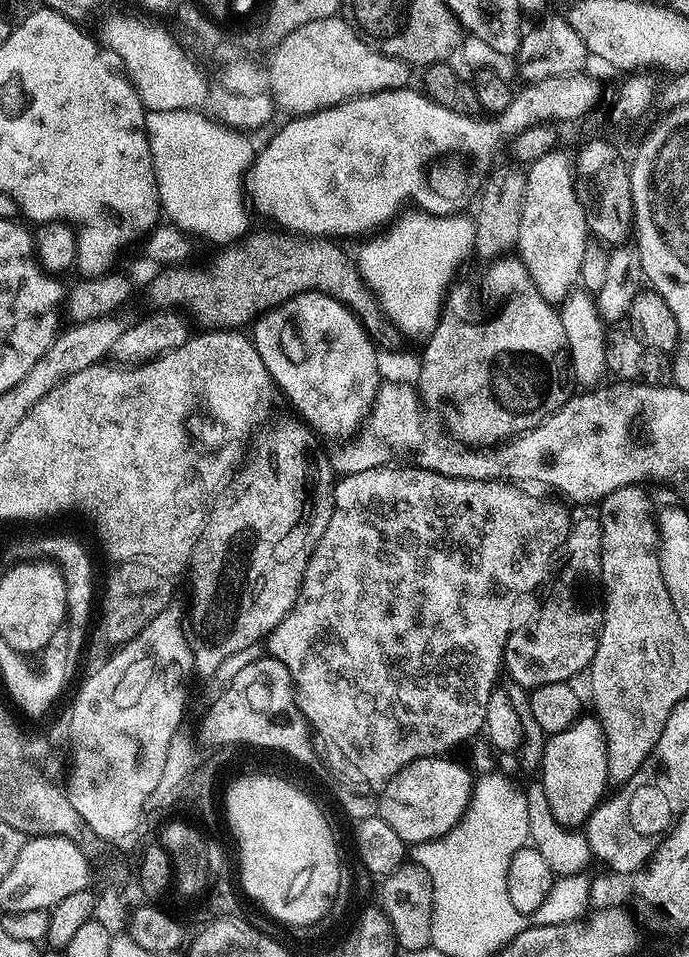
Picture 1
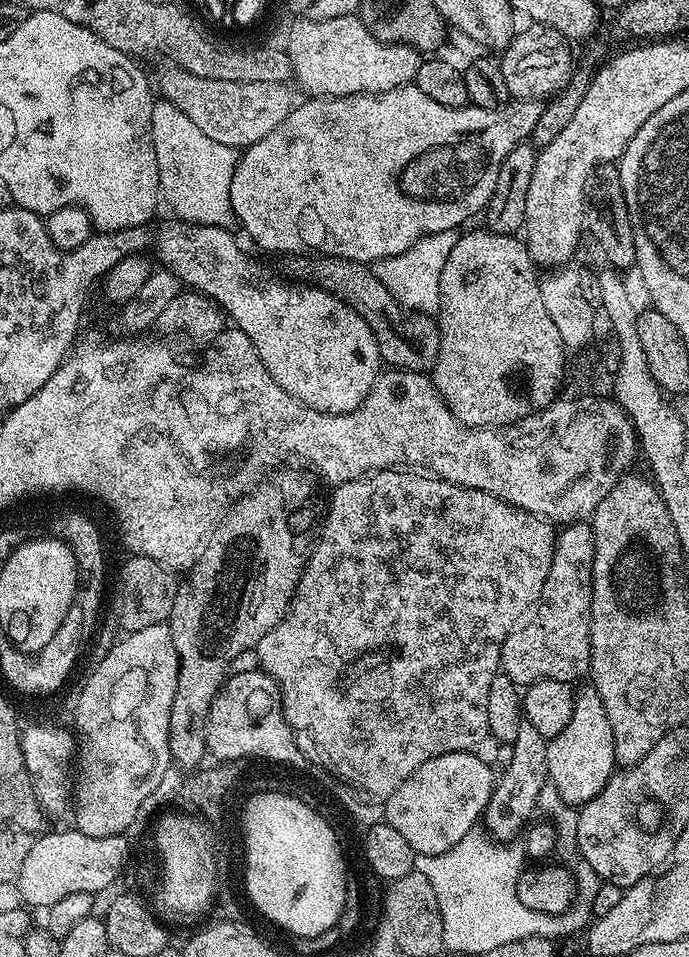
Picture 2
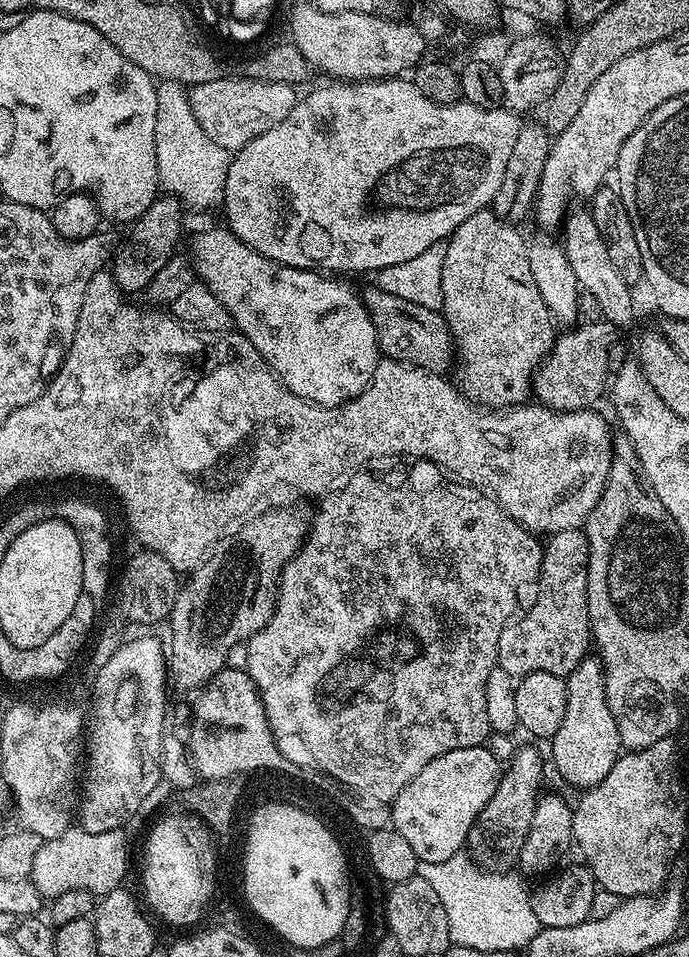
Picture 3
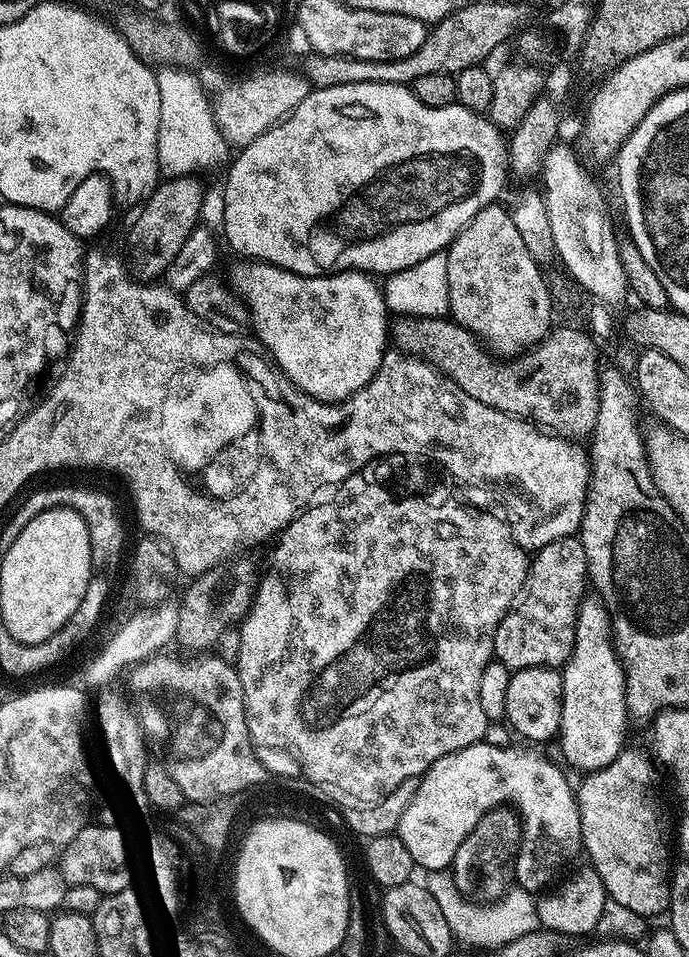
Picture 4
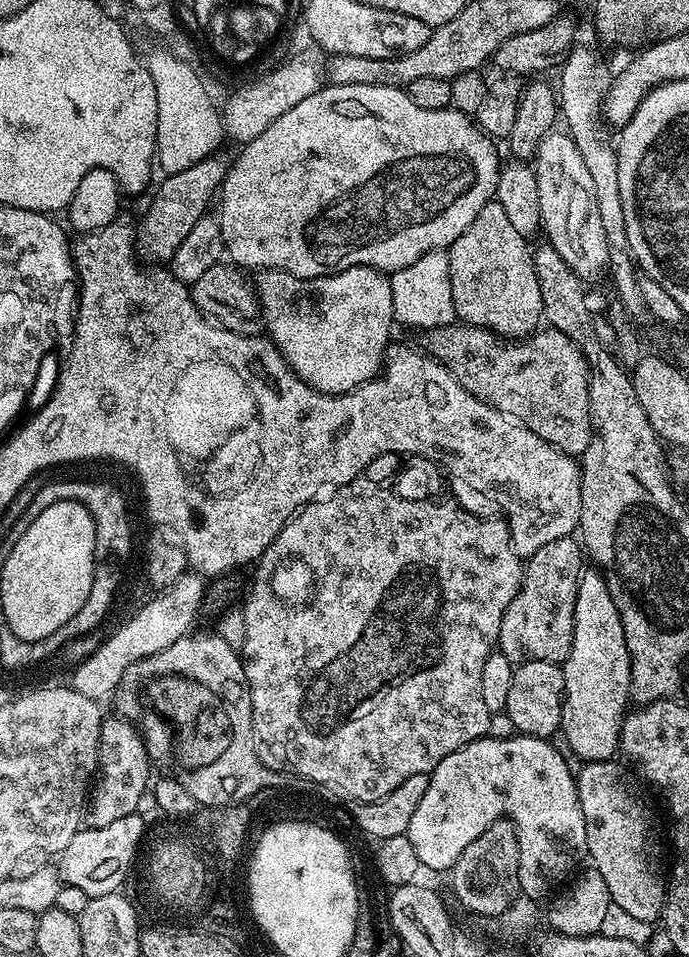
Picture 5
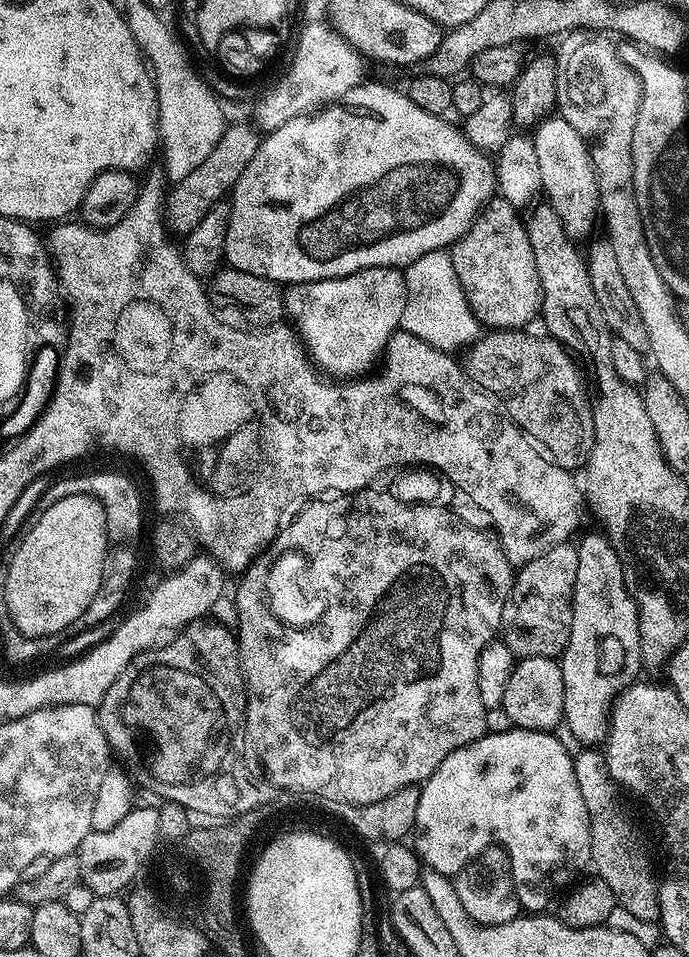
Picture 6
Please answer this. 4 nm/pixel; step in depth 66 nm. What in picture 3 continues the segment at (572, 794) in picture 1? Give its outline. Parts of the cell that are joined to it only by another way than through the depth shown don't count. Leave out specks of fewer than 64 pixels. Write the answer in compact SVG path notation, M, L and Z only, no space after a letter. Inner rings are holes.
M585 658L580 665L566 677L568 693L566 694L566 718L562 718L562 726L558 726L558 734L550 737L552 744L552 760L560 771L560 776L568 784L573 784L579 790L592 788L614 766L614 762L622 755L620 739L618 738L618 722L614 720L614 714L610 712L606 686L604 685L604 665L596 658Z

